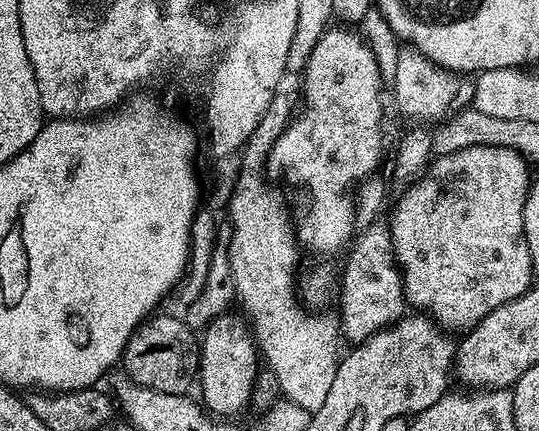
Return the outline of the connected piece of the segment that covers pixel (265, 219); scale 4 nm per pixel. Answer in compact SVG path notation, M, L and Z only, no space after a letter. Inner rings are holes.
M274 94L267 113L263 113L263 121L259 121L255 133L251 133L240 152L242 169L227 206L227 222L233 227L230 267L236 298L245 306L244 314L251 320L254 342L264 362L277 375L282 396L312 413L323 405L327 390L331 389L335 379L335 369L341 360L341 334L336 318L328 319L325 313L310 313L299 298L297 262L302 252L295 223L291 215L289 219L284 197L277 195L276 189L269 187L265 180L271 149L288 129L289 121L299 107L296 94L281 94Z

